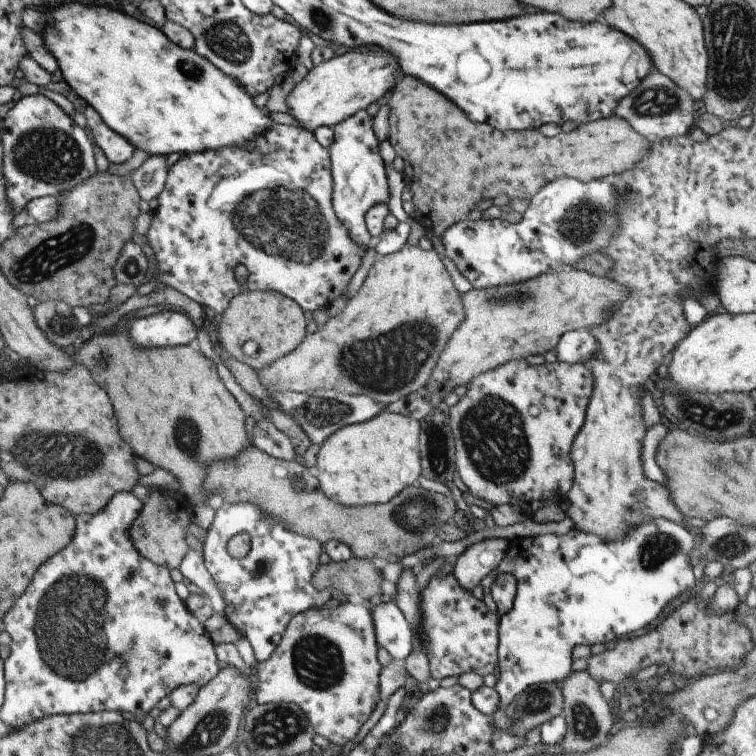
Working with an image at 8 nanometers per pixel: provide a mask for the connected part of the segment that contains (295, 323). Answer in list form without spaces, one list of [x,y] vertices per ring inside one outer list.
[[[244,290],[238,293],[223,312],[216,329],[224,353],[261,369],[294,350],[308,334],[302,307],[278,291]]]

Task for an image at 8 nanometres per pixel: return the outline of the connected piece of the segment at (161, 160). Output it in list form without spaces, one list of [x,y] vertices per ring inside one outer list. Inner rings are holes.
[[[152,155],[140,168],[132,174],[133,183],[142,200],[152,200],[164,190],[169,169],[166,163],[167,157],[162,155]]]

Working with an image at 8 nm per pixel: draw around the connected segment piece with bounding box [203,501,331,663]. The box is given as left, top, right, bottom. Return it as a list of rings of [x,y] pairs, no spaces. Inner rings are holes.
[[[227,503],[216,504],[213,523],[207,530],[206,541],[203,543],[203,559],[207,571],[210,572],[216,586],[224,594],[226,608],[220,620],[229,621],[237,632],[248,638],[255,654],[256,663],[268,660],[280,644],[284,631],[293,616],[308,609],[324,609],[330,600],[331,590],[319,591],[312,584],[314,572],[319,568],[320,553],[324,545],[316,539],[289,531],[283,521],[274,521],[266,517],[255,504]],[[246,532],[250,535],[250,550],[241,559],[233,558],[226,550],[226,544],[232,536]]]

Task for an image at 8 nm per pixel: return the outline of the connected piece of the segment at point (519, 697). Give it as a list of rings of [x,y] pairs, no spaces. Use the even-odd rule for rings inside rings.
[[[557,681],[536,683],[517,694],[510,706],[510,716],[517,718],[508,733],[525,737],[528,730],[541,726],[551,718],[563,714],[563,692]]]

